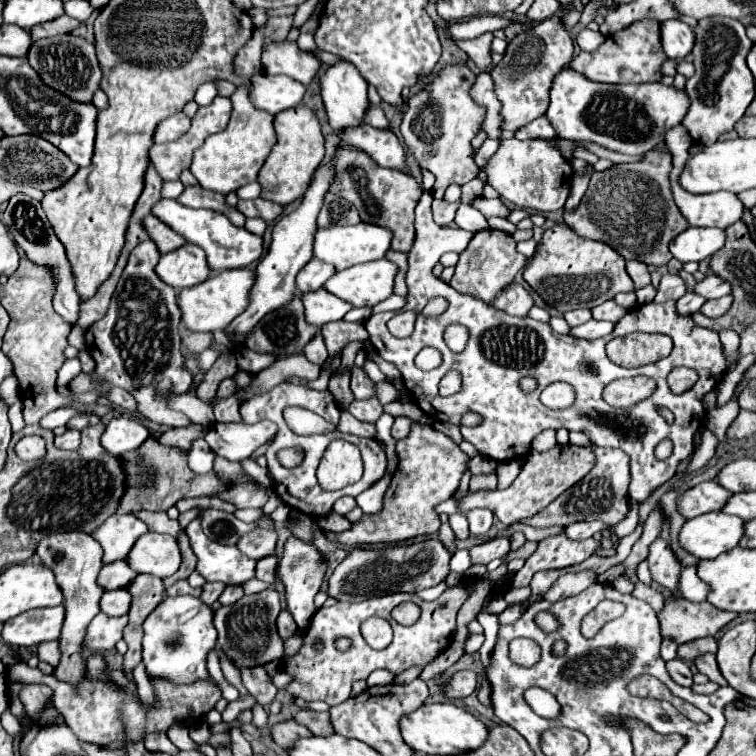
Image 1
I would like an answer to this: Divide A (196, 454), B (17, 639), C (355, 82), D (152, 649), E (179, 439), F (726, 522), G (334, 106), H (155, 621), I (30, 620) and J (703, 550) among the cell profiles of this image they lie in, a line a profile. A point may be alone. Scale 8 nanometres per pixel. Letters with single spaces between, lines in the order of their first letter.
A
B I
C G
D H
E
F J

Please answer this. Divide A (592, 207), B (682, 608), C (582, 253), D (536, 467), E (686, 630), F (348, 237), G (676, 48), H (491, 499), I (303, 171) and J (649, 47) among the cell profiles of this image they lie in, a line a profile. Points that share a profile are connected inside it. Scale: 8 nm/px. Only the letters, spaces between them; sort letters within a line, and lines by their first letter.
A
B E
C
D H
F
G
I
J

